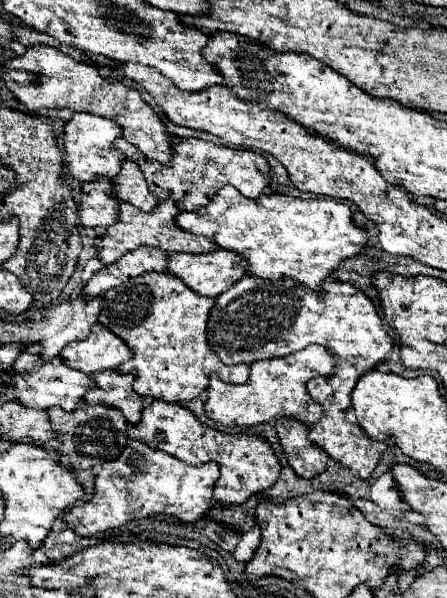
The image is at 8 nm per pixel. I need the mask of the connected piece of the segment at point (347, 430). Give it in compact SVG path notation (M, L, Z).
M318 376L310 379L307 387L308 392L312 395L312 399L324 407L322 419L310 429L310 441L316 443L318 447L322 447L324 451L328 451L330 457L334 457L336 461L340 461L344 467L348 467L348 469L350 469L352 473L356 473L360 479L368 479L370 473L374 471L374 467L378 465L380 457L384 455L386 443L368 437L356 423L350 423L350 421L348 421L346 411L340 409L334 402L326 377Z

